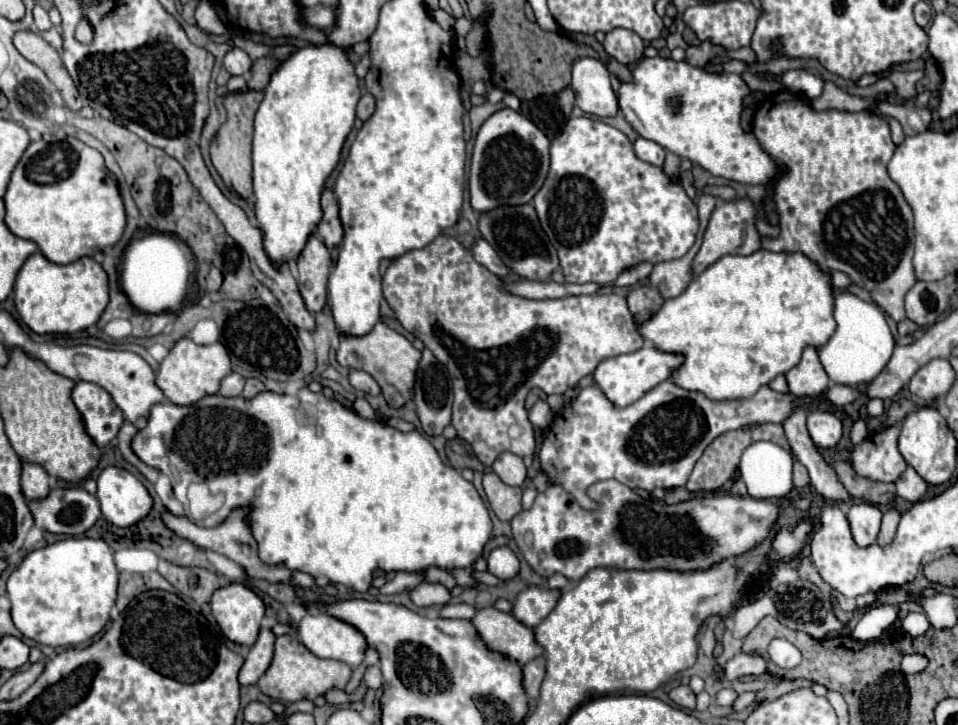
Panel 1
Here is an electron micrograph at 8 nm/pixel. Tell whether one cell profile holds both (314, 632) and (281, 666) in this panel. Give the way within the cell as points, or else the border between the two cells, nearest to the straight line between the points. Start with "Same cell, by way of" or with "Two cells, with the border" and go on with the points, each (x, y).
Two cells, with the border (296, 633), (298, 639), (314, 655), (322, 657), (322, 659), (337, 659), (352, 667)

